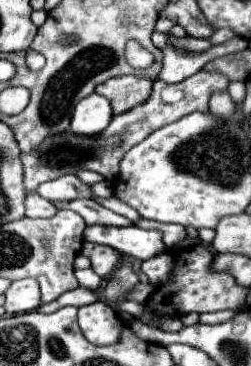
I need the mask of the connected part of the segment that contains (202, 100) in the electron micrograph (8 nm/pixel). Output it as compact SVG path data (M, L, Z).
M201 70L179 84L165 84L161 80L155 80L149 100L131 108L131 112L115 114L111 118L111 124L103 132L99 132L99 136L75 136L71 130L67 130L67 132L59 132L59 136L49 136L47 140L43 140L43 144L39 144L35 152L21 154L19 158L23 162L23 172L25 172L25 190L35 192L39 184L47 180L55 180L65 174L75 174L79 170L99 172L109 182L113 182L115 176L119 174L119 160L135 144L145 140L157 128L171 124L191 112L207 112L211 94L219 90L227 90L227 86L229 86L229 78L217 70L215 72Z

